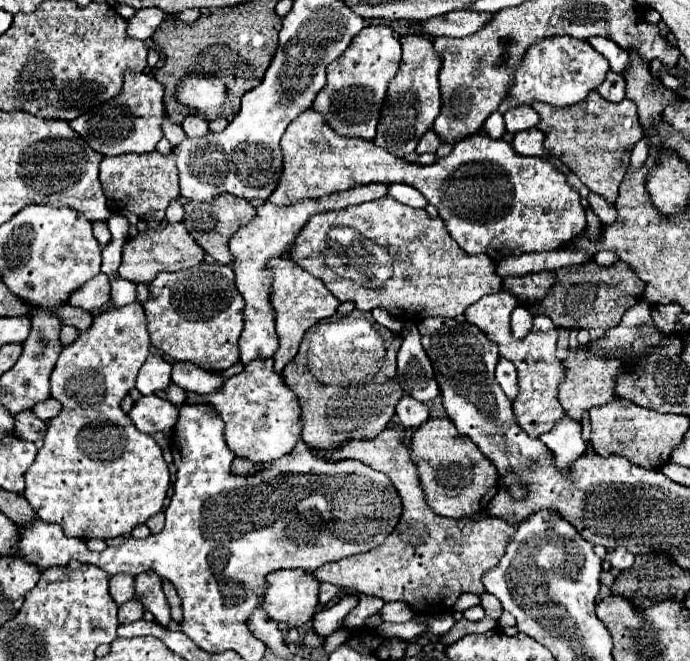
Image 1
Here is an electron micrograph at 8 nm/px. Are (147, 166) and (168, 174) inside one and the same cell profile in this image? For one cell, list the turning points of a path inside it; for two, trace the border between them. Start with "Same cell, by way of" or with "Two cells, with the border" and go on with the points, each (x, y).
Same cell, by way of (152, 179)

